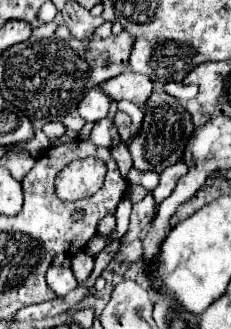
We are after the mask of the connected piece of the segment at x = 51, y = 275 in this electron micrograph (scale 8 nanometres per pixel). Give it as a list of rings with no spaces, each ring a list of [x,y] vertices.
[[[52,264],[52,266],[46,270],[46,284],[48,284],[58,296],[66,296],[72,288],[78,286],[72,270],[70,270],[68,266],[64,266],[64,264],[62,264],[62,266],[54,266],[54,264]]]

